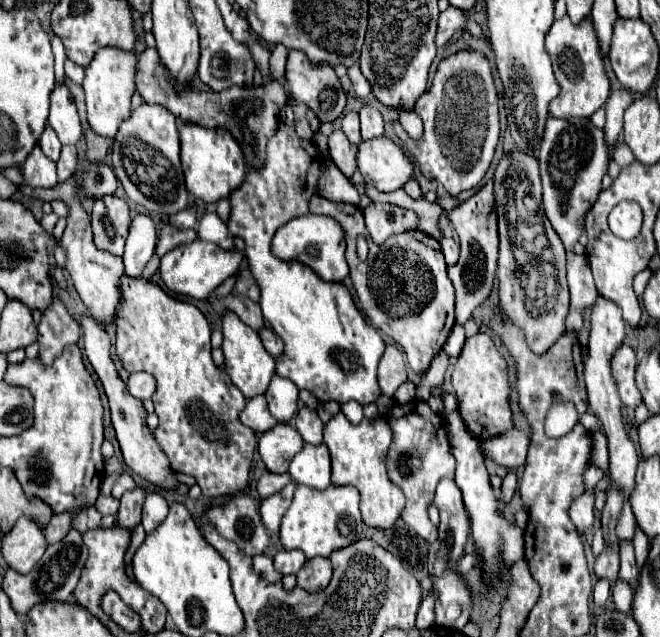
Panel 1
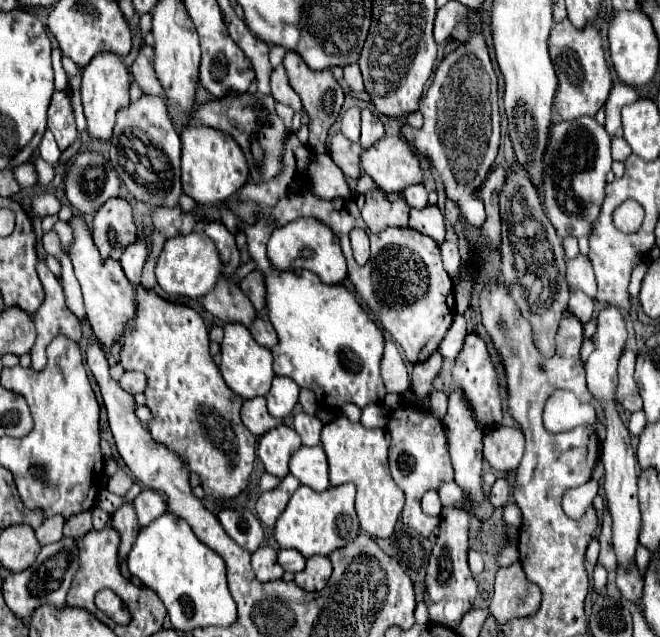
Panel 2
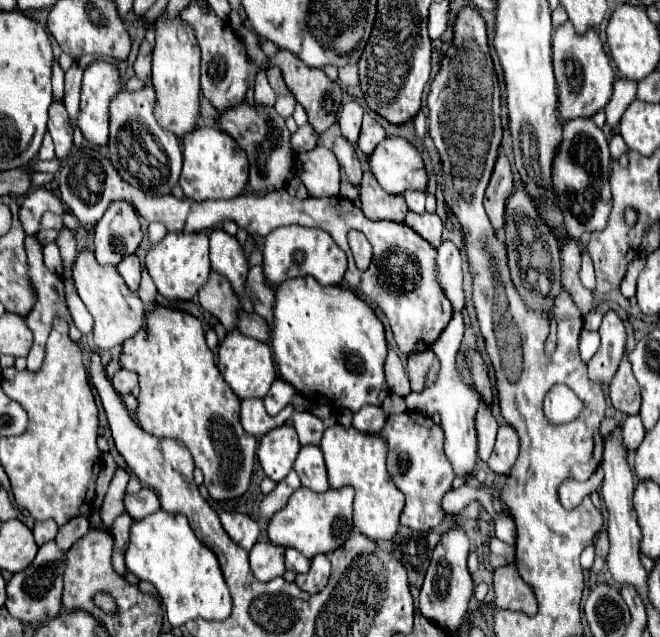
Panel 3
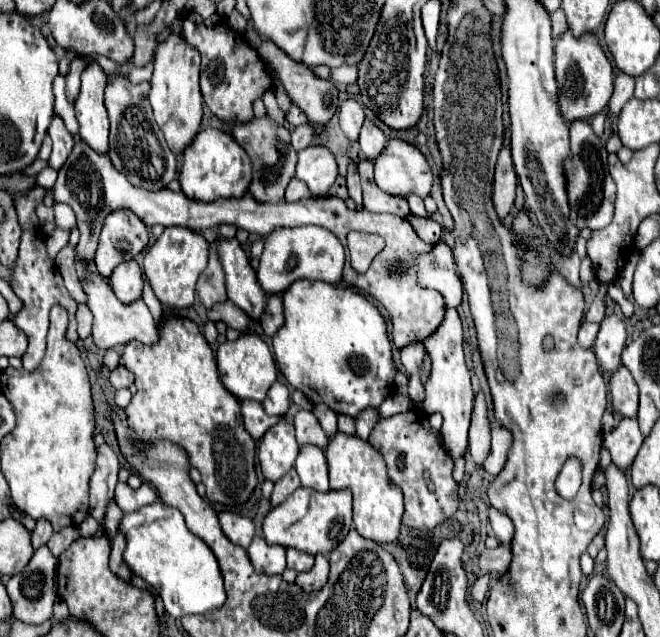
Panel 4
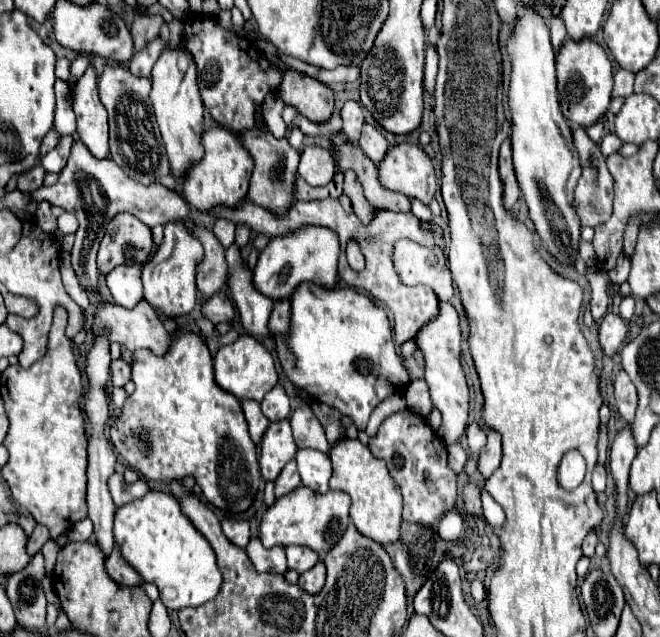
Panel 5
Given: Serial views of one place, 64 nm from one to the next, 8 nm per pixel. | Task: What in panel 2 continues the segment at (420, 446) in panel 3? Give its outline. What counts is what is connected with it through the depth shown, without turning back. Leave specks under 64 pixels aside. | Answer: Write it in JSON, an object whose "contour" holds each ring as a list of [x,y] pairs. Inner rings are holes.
{"contour":[[[406,404],[404,408],[390,414],[386,428],[392,436],[390,456],[388,456],[390,474],[394,482],[398,484],[398,488],[406,494],[402,522],[414,528],[416,532],[428,536],[434,528],[438,528],[440,518],[428,516],[422,512],[422,504],[420,504],[422,496],[428,490],[438,490],[442,482],[454,480],[454,470],[452,470],[450,456],[448,456],[448,444],[446,444],[442,422],[436,420],[430,412],[424,412],[424,408],[412,408],[412,404]]]}

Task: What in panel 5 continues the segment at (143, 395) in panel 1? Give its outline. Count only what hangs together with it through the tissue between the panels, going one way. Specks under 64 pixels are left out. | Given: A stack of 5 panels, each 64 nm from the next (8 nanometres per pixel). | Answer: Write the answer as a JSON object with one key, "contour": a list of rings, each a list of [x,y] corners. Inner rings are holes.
{"contour":[[[122,358],[114,360],[110,368],[110,376],[112,376],[114,386],[124,386],[126,382],[130,382],[130,364]]]}

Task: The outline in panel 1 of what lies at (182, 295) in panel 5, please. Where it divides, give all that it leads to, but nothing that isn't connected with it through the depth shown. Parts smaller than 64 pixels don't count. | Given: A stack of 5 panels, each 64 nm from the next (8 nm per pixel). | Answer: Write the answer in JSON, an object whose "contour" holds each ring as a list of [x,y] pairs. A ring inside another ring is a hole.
{"contour":[[[196,236],[194,242],[180,244],[162,256],[160,278],[166,284],[166,288],[176,294],[206,300],[212,294],[212,290],[216,290],[228,276],[232,276],[240,268],[240,262],[242,262],[240,252],[226,252],[218,248],[214,242],[206,242],[200,236]]]}

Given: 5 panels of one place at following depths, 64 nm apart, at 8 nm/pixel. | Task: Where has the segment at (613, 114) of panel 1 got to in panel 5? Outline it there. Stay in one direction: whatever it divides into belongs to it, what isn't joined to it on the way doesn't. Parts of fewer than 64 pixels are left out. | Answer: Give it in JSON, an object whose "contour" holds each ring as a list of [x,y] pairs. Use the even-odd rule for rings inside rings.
{"contour":[[[616,70],[614,74],[614,92],[612,96],[630,96],[632,94],[632,84],[634,84],[634,74],[628,70]]]}

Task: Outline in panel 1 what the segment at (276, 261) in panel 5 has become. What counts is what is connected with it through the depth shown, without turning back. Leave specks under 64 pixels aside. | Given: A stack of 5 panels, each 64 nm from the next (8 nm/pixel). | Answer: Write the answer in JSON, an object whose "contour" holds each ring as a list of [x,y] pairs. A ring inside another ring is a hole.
{"contour":[[[296,216],[288,224],[280,226],[272,238],[272,254],[280,260],[296,260],[312,268],[326,282],[342,282],[348,276],[348,264],[344,258],[344,232],[328,216]]]}

